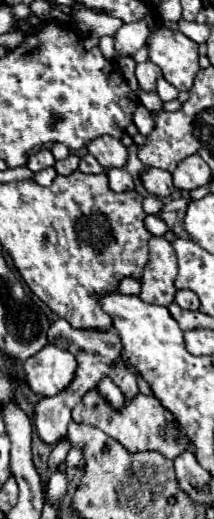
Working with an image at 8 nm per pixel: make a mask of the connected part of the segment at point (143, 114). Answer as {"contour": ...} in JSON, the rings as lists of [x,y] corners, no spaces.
{"contour":[[[138,104],[136,112],[134,112],[134,124],[136,124],[136,128],[138,128],[138,132],[142,136],[148,136],[152,132],[152,128],[154,128],[154,116],[146,110],[144,104]]]}

